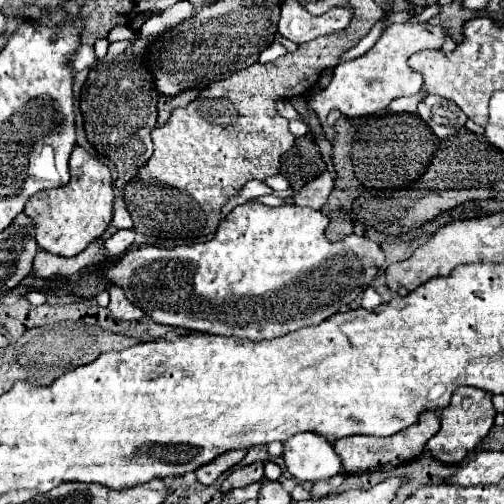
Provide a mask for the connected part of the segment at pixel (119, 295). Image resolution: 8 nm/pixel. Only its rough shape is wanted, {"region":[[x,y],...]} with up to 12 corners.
{"region":[[119,285],[109,287],[109,311],[117,319],[135,321],[143,315]]}

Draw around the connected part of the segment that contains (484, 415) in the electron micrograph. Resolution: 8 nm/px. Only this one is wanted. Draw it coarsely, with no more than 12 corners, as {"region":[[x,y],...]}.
{"region":[[455,389],[431,457],[459,463],[489,433],[491,393]]}

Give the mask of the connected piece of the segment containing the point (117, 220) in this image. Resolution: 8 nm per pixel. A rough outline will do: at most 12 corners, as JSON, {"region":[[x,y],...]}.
{"region":[[125,207],[115,209],[111,227],[133,229]]}

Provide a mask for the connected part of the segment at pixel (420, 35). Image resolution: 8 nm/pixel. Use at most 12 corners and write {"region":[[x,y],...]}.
{"region":[[431,23],[389,25],[365,55],[339,63],[307,107],[345,117],[385,111],[415,95],[407,59],[441,49]]}

